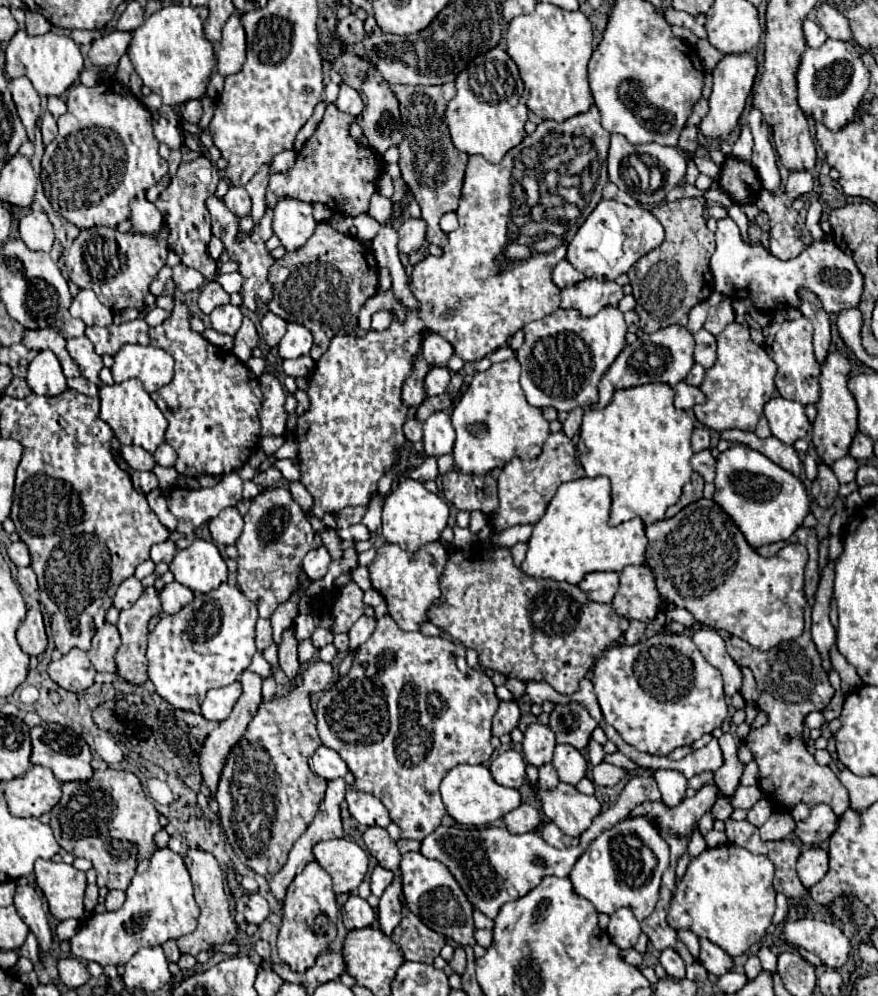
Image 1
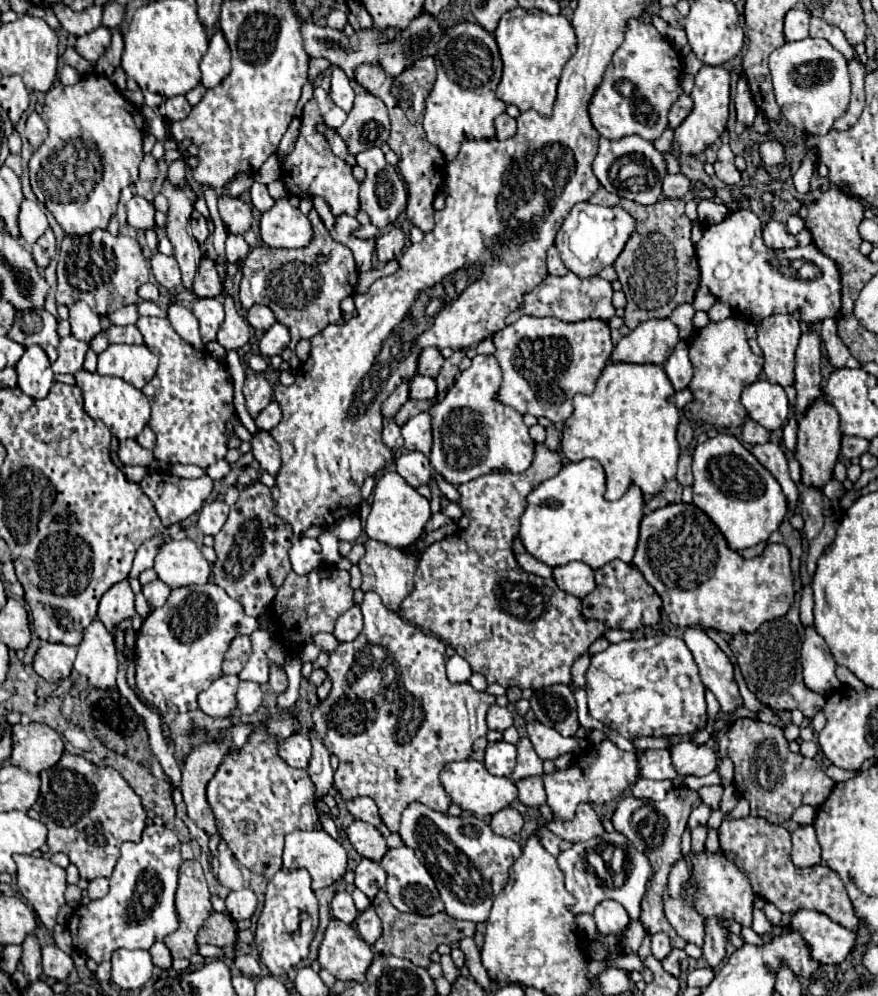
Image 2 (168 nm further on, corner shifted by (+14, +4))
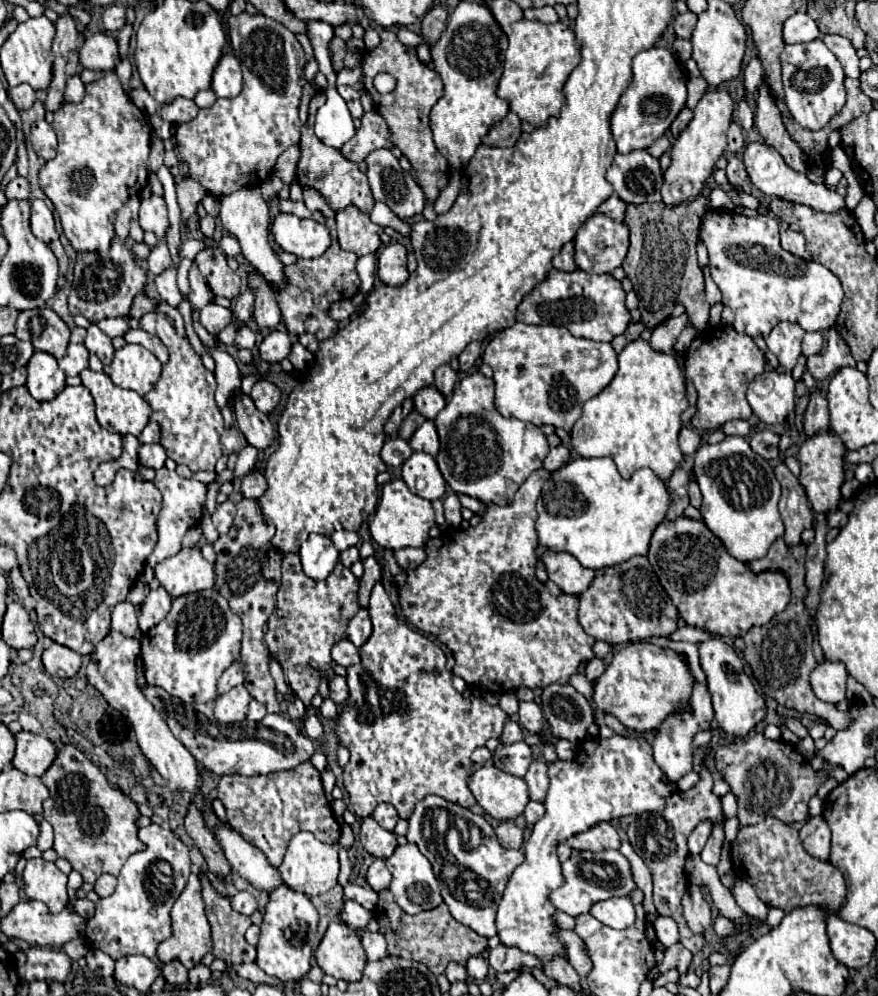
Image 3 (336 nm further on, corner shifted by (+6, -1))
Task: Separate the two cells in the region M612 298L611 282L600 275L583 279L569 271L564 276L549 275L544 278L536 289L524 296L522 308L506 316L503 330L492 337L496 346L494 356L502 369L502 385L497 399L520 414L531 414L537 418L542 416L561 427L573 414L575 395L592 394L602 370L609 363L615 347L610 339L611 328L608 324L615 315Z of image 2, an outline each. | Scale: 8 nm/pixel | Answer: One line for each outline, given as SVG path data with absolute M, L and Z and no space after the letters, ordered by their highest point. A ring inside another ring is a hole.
M567 272L564 276L551 276L544 278L536 289L524 296L524 304L519 310L508 314L505 325L511 325L522 316L554 317L562 322L578 322L589 318L601 318L609 321L615 315L612 305L613 290L611 282L604 280L600 275L592 278L578 278L576 274Z
M529 315L522 316L518 321L512 323L511 325L505 325L503 330L496 332L496 334L494 334L492 337L494 342L493 344L496 346L494 356L496 360L498 360L500 369L502 369L502 385L499 394L497 394L497 399L507 406L512 406L512 408L515 408L517 412L520 412L520 414L531 414L537 418L542 416L550 420L552 424L561 427L563 423L566 422L566 420L568 420L568 418L570 418L570 416L573 414L573 399L575 398L575 395L592 394L592 392L595 390L596 381L598 381L600 374L602 374L602 370L604 370L604 367L606 367L607 363L609 363L609 358L615 347L615 345L612 343L612 340L610 339L610 329L611 328L608 324L608 321L602 320L601 318L589 318L586 320L579 320L578 322L568 323L562 322L562 320L558 320L558 318L554 317L539 317Z

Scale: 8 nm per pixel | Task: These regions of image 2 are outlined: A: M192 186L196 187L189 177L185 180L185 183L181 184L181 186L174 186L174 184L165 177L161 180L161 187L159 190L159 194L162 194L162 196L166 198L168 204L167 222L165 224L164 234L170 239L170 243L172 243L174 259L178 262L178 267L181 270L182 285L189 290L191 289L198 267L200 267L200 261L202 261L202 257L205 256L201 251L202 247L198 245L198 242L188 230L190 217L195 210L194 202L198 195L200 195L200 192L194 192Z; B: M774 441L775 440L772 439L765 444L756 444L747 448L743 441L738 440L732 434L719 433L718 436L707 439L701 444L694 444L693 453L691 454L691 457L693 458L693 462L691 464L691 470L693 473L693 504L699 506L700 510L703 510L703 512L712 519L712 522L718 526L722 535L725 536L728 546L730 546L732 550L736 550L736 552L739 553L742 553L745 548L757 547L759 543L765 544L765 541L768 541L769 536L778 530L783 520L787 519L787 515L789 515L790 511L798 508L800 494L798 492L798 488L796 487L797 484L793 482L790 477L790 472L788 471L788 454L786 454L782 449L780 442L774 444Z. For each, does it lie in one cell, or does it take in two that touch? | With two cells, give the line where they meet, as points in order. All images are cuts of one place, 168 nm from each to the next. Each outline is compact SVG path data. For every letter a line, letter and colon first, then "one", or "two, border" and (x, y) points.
A: one
B: two, border (749, 448), (750, 452), (778, 482), (787, 500), (787, 505), (791, 510)

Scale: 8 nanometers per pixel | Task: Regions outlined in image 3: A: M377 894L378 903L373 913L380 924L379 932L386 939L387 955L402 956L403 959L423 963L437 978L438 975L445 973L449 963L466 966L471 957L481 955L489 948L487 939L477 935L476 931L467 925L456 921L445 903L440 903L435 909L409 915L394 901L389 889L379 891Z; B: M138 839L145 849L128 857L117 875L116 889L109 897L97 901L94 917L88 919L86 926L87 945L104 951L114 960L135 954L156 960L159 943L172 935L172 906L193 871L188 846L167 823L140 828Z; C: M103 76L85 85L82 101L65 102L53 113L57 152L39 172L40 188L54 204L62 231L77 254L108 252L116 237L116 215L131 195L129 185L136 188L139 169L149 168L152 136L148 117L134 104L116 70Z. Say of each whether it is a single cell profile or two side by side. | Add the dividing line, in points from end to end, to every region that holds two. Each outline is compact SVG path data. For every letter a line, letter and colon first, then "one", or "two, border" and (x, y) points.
A: one
B: one
C: one

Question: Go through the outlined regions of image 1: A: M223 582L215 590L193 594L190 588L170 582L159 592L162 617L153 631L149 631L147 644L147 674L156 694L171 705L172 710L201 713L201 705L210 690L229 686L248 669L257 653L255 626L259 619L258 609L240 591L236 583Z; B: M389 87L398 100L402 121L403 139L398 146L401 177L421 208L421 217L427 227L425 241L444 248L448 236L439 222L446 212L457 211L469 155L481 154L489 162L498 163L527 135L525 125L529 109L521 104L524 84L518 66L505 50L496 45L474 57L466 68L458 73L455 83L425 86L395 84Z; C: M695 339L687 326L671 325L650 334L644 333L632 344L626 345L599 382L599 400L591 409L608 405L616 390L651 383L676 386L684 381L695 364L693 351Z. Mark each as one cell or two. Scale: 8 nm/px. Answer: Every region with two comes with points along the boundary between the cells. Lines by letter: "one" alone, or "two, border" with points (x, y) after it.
A: two, border (195, 594), (176, 613), (163, 615)
B: two, border (455, 83), (455, 93), (445, 107), (445, 123), (451, 143), (468, 155)
C: one

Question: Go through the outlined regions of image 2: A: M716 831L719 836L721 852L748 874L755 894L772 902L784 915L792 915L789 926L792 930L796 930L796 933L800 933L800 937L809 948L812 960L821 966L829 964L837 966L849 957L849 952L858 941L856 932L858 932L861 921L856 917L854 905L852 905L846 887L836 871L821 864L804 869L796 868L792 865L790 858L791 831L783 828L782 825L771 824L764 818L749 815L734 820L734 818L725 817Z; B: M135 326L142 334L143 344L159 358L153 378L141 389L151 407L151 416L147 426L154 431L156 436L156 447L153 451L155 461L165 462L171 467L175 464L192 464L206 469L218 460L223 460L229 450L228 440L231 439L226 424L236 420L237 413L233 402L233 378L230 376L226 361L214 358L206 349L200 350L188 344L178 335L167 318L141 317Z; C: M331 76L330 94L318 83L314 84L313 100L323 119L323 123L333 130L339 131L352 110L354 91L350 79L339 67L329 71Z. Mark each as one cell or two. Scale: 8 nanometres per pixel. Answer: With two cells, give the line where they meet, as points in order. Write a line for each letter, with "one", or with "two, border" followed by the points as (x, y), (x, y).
A: two, border (792, 915), (798, 909), (813, 909), (825, 913), (831, 919), (855, 933)
B: one
C: two, border (329, 94), (329, 97), (347, 113)

